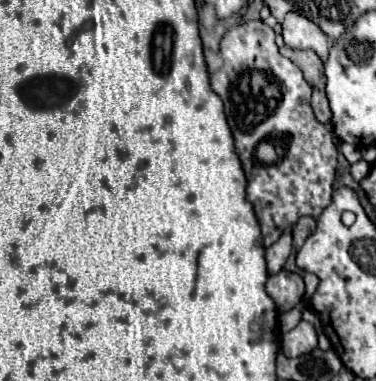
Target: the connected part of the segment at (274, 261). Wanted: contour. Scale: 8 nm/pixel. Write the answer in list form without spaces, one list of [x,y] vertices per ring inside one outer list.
[[[288,228],[276,244],[266,248],[266,262],[268,262],[270,274],[276,274],[284,268],[284,262],[290,256],[290,244],[292,244],[292,236],[290,236],[290,228]]]

